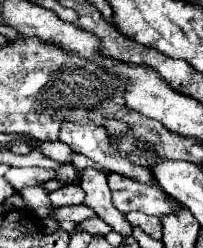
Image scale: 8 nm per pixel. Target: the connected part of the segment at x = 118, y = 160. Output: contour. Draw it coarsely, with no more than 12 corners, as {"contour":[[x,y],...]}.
{"contour":[[62,122],[60,140],[110,172],[158,184],[102,126]]}

